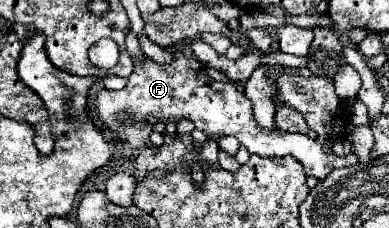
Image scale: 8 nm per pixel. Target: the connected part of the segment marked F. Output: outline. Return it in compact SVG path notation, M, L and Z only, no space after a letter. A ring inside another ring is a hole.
M182 52L172 54L172 62L158 64L150 58L144 62L134 62L134 72L128 78L126 88L122 90L102 90L96 94L94 108L102 122L102 128L108 132L106 136L112 142L130 146L132 150L140 150L142 146L150 144L150 134L154 132L154 126L164 128L168 124L178 124L180 120L190 120L198 130L202 130L208 138L214 138L216 142L222 136L238 136L240 144L250 154L260 154L266 158L272 156L292 156L296 158L308 176L314 176L318 180L324 180L334 168L352 166L356 164L354 152L346 158L328 154L320 142L312 140L304 134L290 134L282 130L262 130L252 118L252 104L244 96L244 92L238 92L234 84L230 82L214 82L210 80L206 66L196 60L188 58ZM148 114L154 114L156 122L148 122Z

